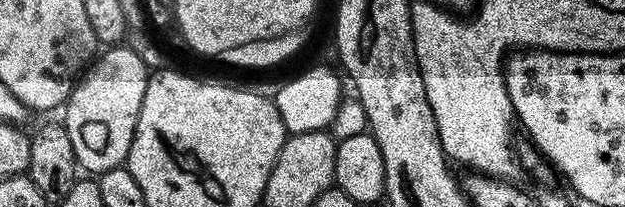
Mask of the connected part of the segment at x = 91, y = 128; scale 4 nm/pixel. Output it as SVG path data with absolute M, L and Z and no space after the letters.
M117 45L106 51L78 80L63 111L63 124L71 136L78 166L93 175L116 169L126 162L150 79L149 70L133 49Z

